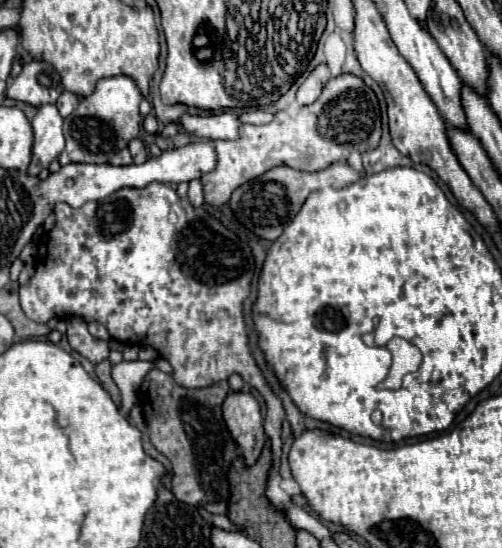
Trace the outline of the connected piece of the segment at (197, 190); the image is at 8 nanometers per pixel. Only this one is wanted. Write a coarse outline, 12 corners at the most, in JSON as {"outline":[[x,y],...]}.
{"outline":[[192,180],[188,200],[192,206],[204,204],[200,180]]}

